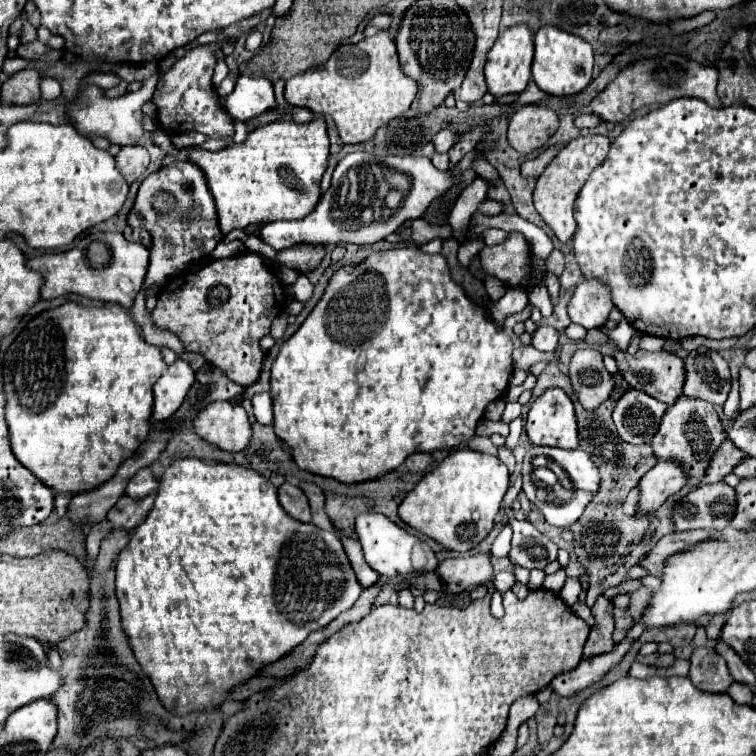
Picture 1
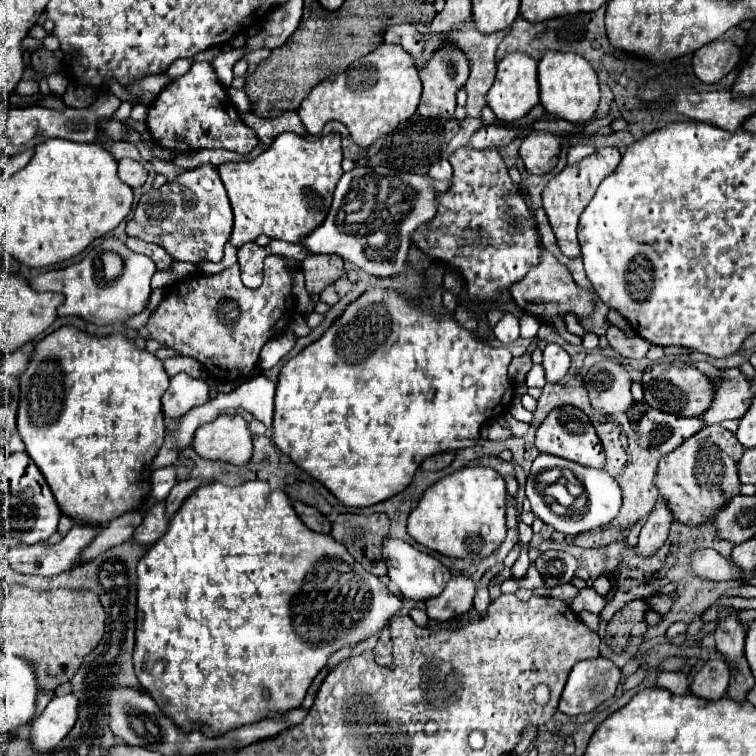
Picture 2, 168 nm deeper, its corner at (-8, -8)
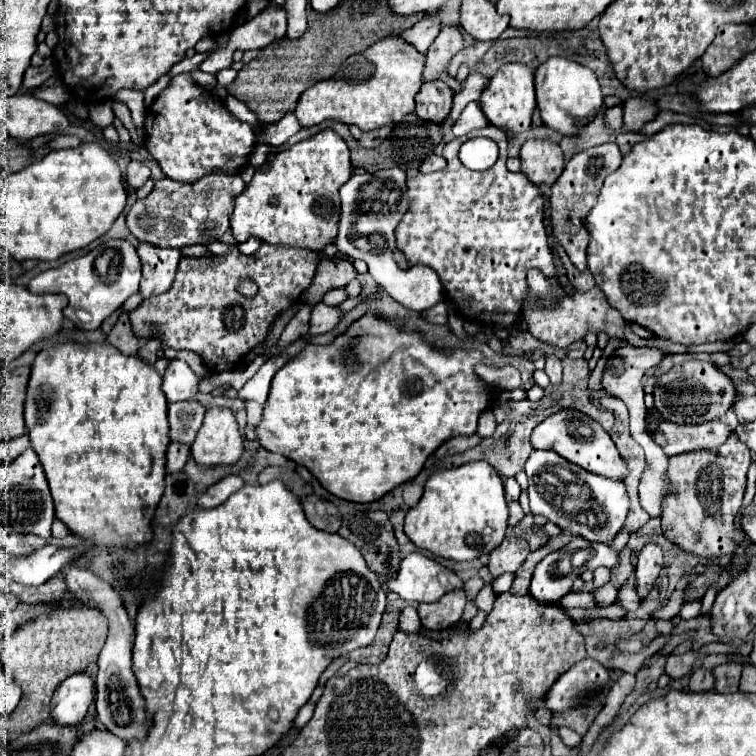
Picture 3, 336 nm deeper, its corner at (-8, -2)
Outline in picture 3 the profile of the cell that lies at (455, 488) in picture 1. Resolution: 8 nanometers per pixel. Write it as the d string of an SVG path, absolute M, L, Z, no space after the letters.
M469 462L459 468L439 470L431 474L431 478L425 484L423 498L405 516L405 534L417 548L429 550L435 556L469 562L483 554L491 554L503 542L507 530L507 518L509 518L507 500L497 470L487 462Z

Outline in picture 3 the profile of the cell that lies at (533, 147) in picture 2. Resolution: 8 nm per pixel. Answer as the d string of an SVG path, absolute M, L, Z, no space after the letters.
M527 140L521 148L521 172L537 186L551 186L563 172L565 160L559 144L551 140Z

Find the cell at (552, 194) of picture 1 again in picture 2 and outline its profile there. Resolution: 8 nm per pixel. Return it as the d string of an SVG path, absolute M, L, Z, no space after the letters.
M599 148L595 150L591 156L583 158L581 162L573 164L573 166L565 166L557 176L553 176L549 180L549 184L545 186L541 198L543 198L543 208L545 208L545 214L551 222L551 228L557 236L557 244L561 248L561 252L569 258L575 258L579 256L579 242L577 242L577 222L579 222L579 216L581 212L585 210L585 206L591 202L597 186L601 184L603 178L607 178L619 164L619 158L621 158L621 152L617 148Z

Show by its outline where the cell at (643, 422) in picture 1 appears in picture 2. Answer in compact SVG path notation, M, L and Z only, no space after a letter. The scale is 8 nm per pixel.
M649 408L635 426L641 448L657 450L661 456L665 456L675 450L685 438L701 430L705 422L701 418L669 416L667 412L657 412L655 408Z

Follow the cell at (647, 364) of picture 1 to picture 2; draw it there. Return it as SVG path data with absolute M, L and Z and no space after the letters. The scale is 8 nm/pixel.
M671 362L671 364L653 364L643 372L641 378L645 402L657 410L677 414L677 416L701 416L711 400L713 400L713 386L705 374L701 374L695 366L687 362Z

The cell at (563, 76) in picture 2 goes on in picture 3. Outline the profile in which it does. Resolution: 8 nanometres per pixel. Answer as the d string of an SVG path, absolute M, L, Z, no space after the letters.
M561 56L549 58L535 70L535 92L543 124L553 128L561 136L577 136L579 128L587 126L603 106L601 86L593 70L577 66L577 62L565 60Z

